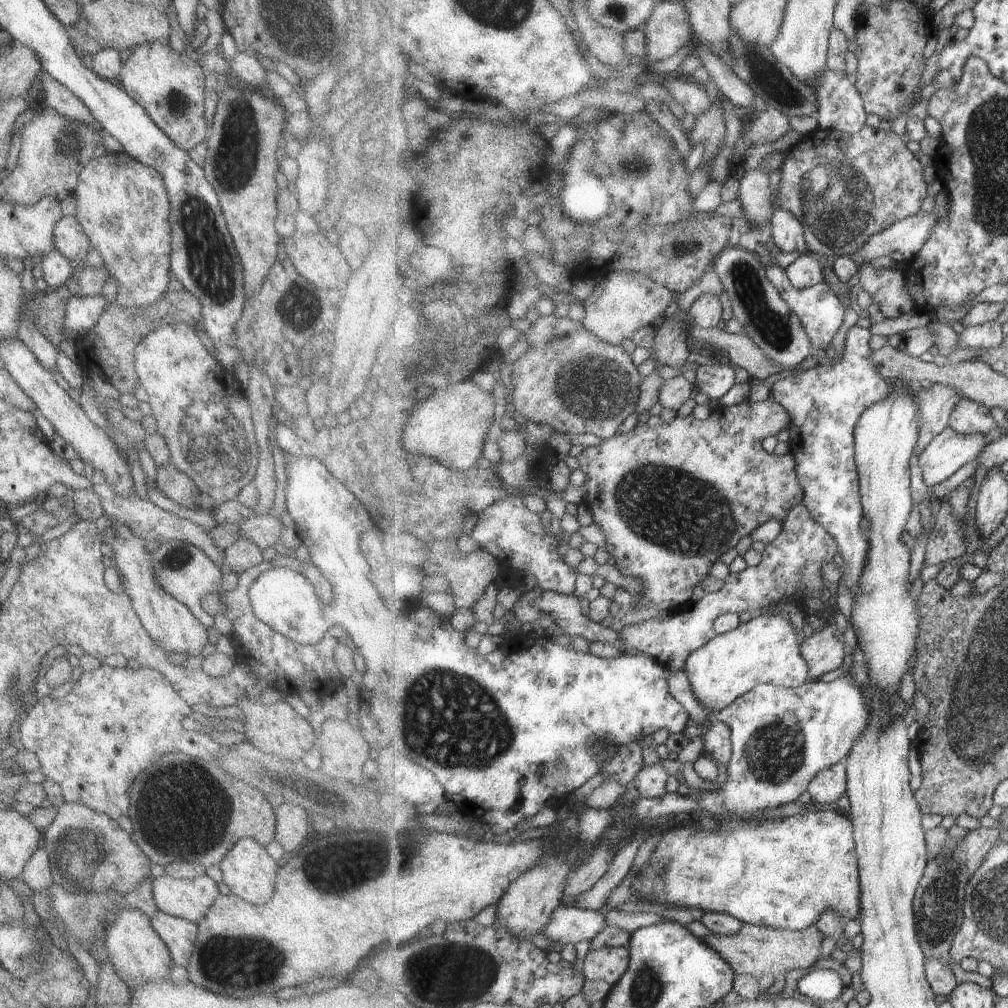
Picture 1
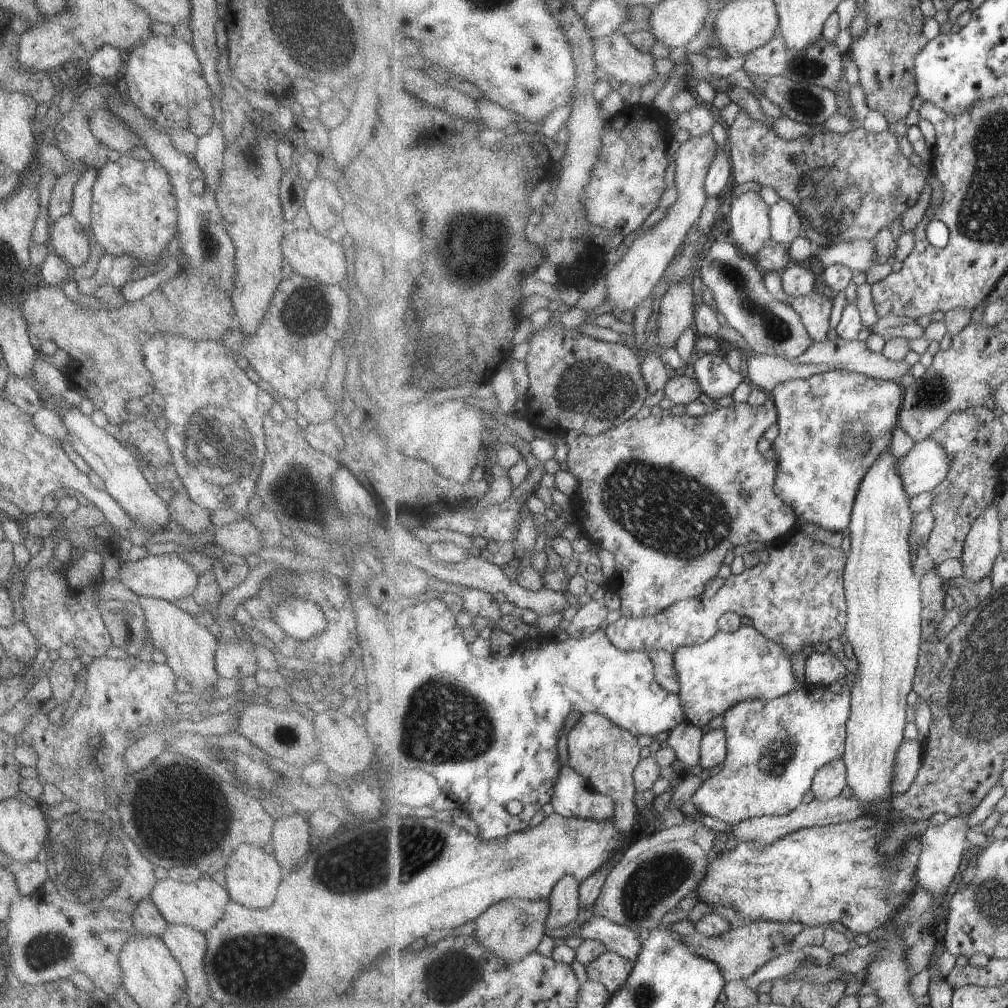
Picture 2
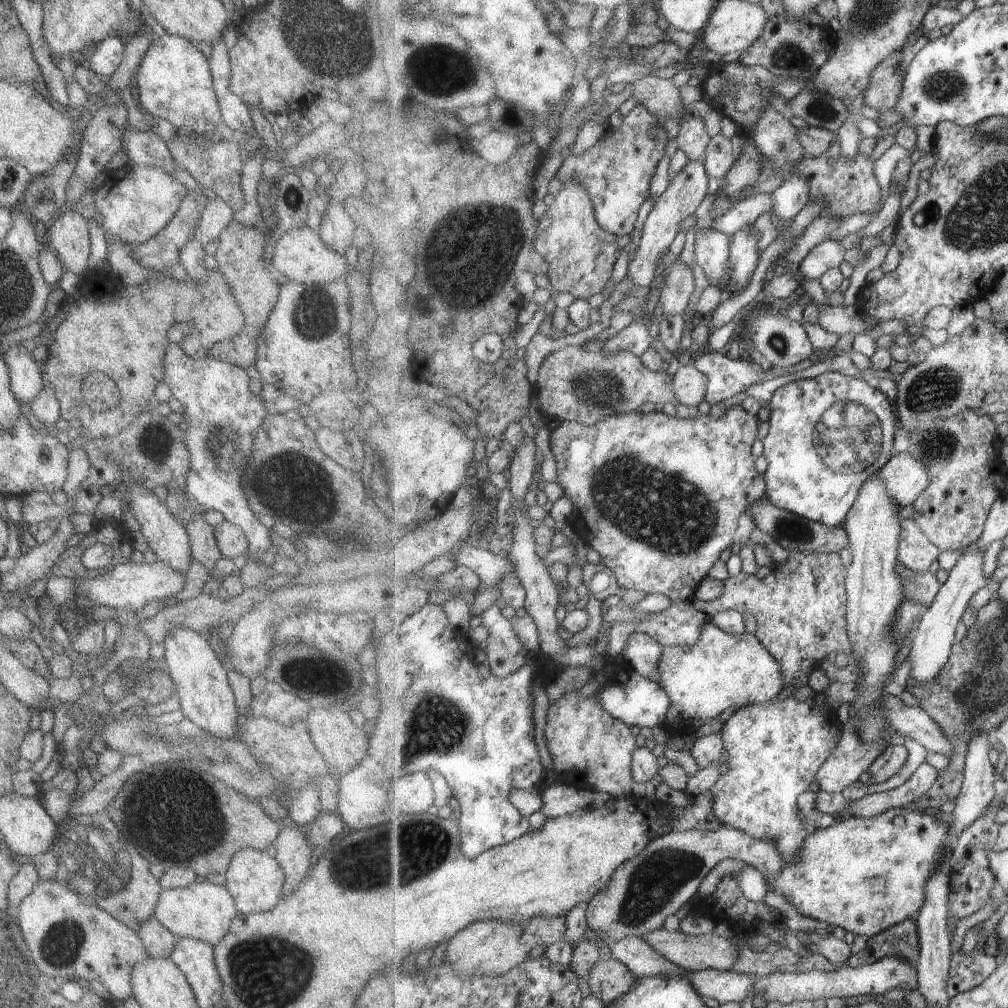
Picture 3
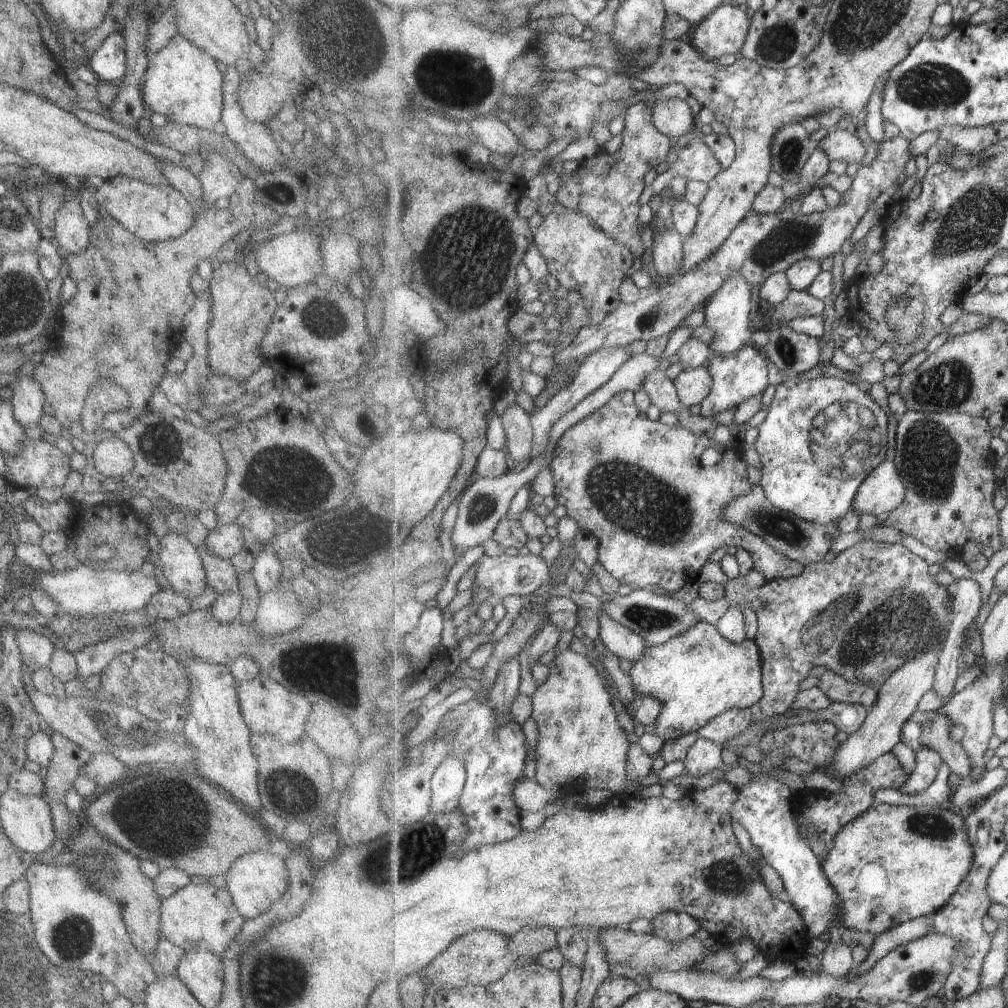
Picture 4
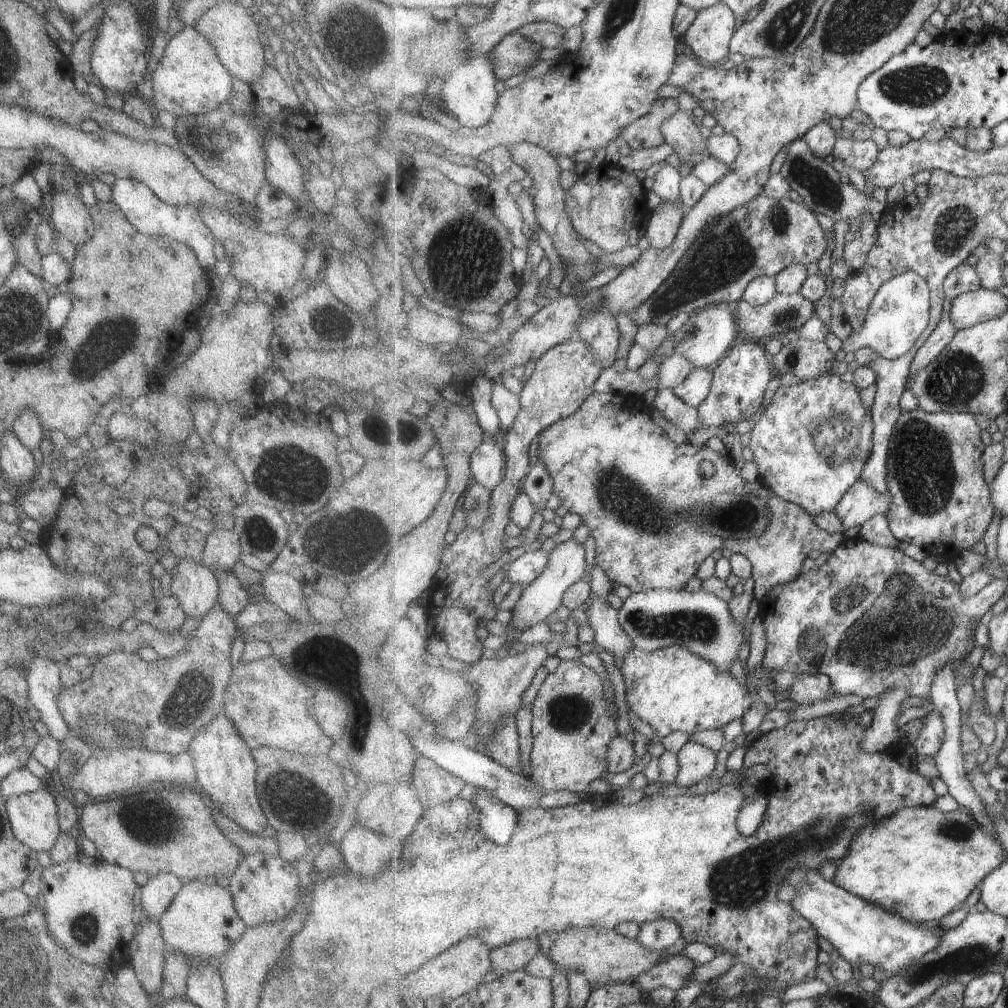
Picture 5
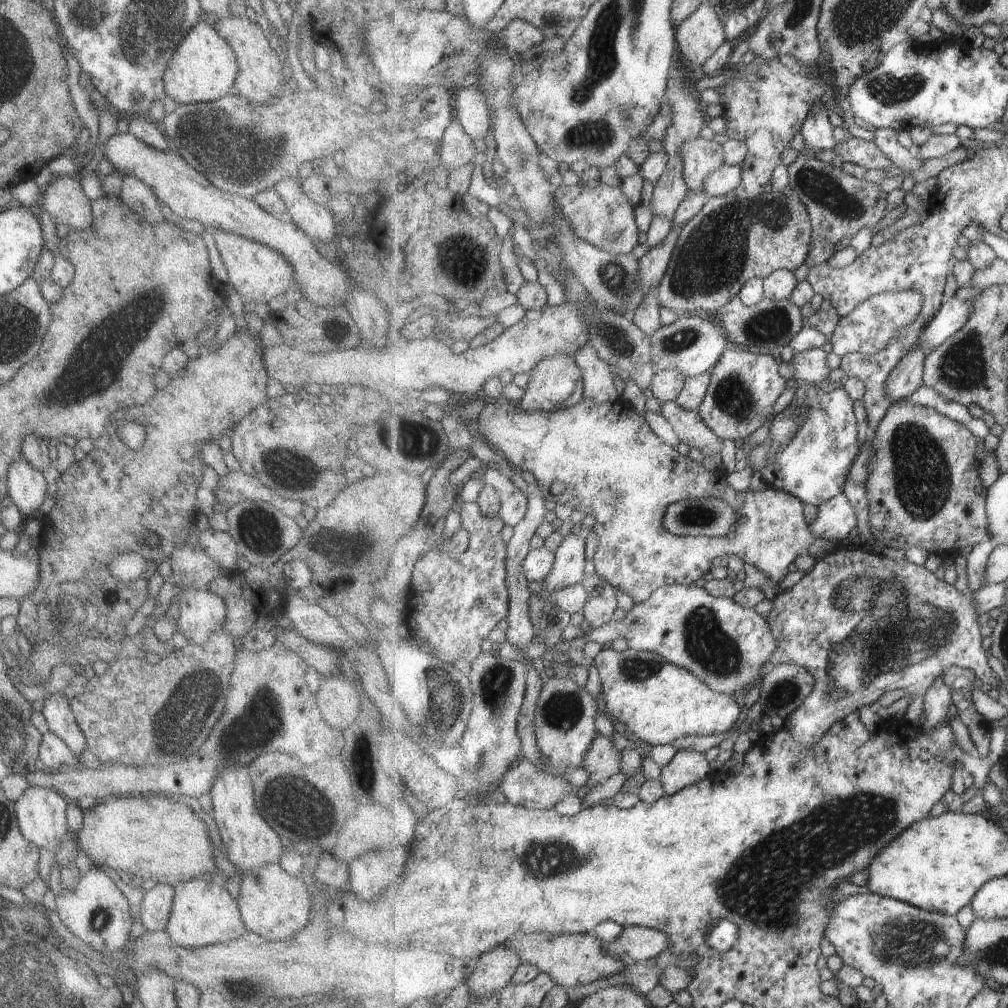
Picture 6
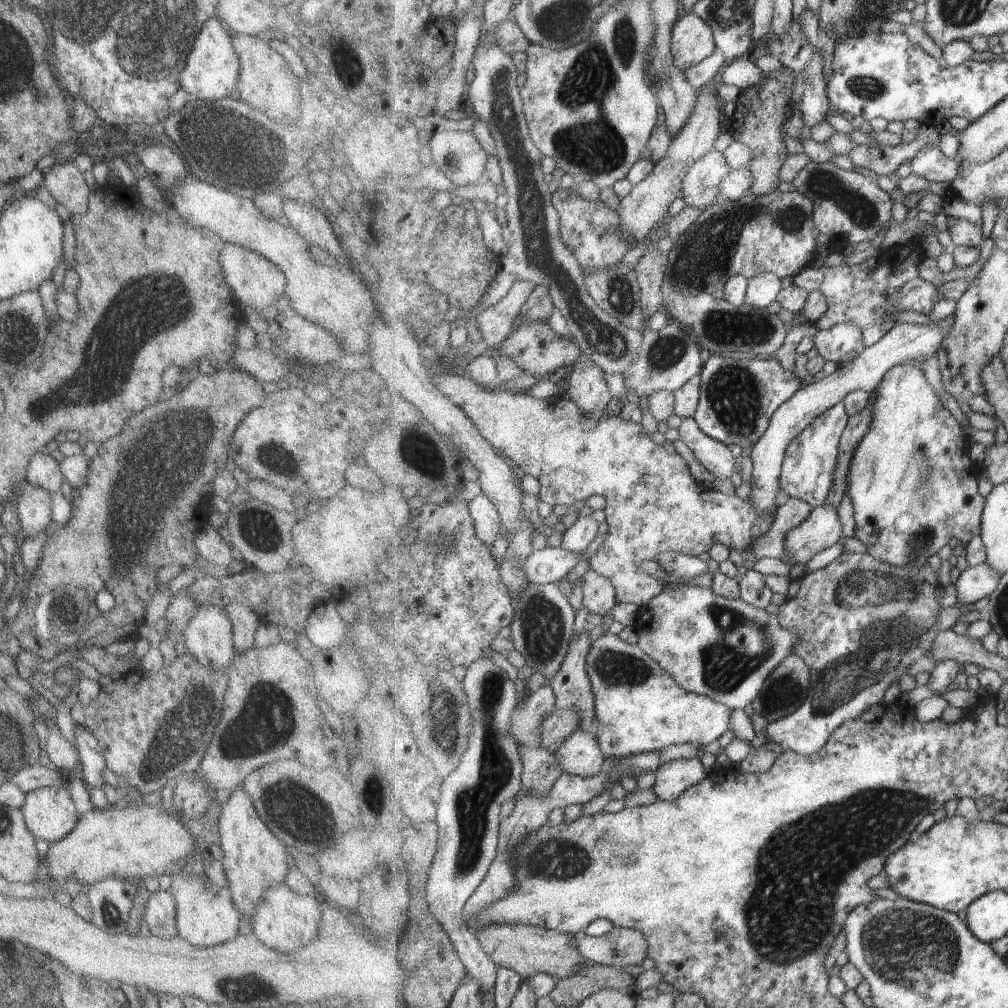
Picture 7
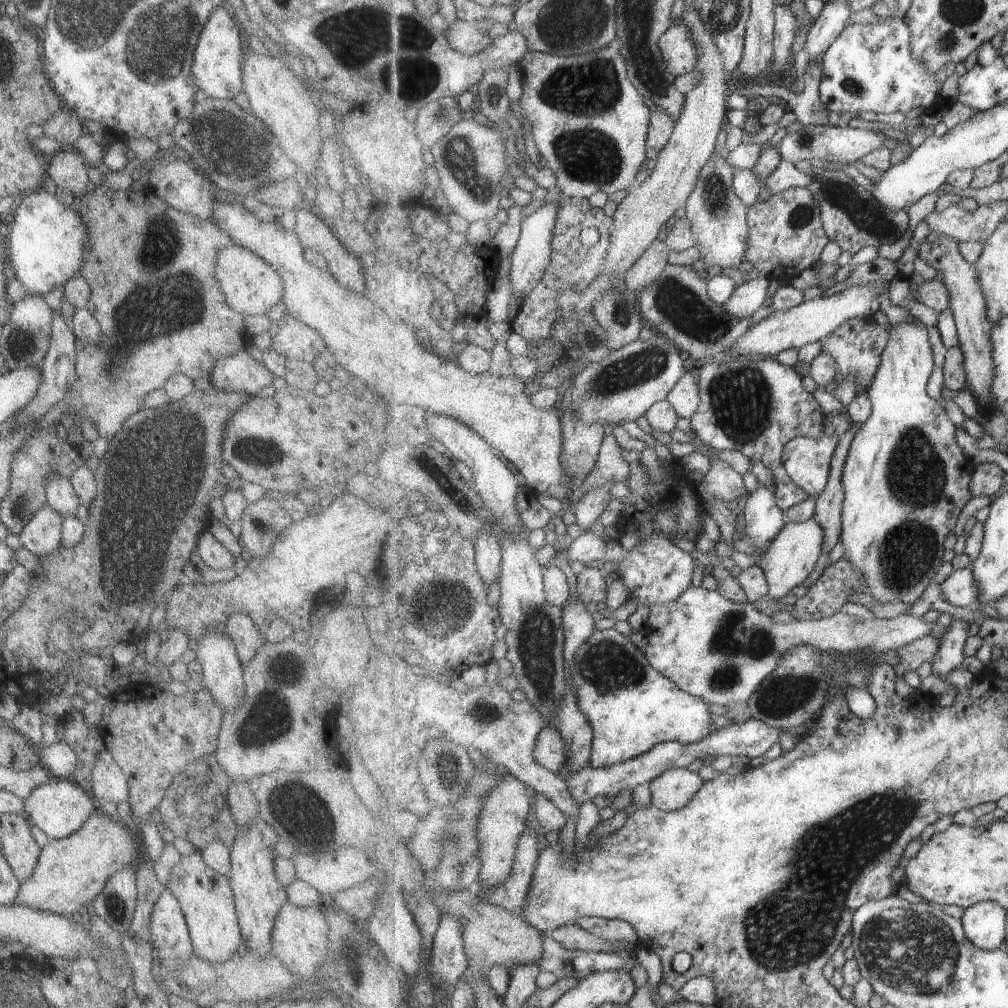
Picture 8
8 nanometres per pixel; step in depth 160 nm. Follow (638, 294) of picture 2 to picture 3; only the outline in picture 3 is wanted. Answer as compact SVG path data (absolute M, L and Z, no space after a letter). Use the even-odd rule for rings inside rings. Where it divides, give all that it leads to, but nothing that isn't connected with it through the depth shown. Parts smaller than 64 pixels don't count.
M703 159L699 161L689 160L681 172L674 176L665 192L656 200L653 210L648 214L644 222L639 246L628 268L628 275L639 287L649 286L653 282L655 268L657 268L657 260L661 261L663 258L663 256L660 258L661 254L665 250L667 251L667 248L673 244L673 240L677 238L679 226L681 226L683 218L695 214L695 210L701 206L701 202L705 200L705 196L710 194L709 184L710 175L707 172Z

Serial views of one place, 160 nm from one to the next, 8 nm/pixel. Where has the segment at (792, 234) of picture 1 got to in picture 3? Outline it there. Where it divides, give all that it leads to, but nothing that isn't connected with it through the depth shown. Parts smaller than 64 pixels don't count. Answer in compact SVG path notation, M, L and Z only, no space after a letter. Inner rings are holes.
M791 175L773 192L775 216L781 220L797 218L810 201L810 180L801 175Z

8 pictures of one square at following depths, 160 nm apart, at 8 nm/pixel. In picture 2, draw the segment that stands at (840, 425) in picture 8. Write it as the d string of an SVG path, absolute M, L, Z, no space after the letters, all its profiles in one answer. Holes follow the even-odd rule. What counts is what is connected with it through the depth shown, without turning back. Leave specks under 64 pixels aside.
M837 369L808 379L793 379L778 384L769 395L778 407L776 425L780 428L779 436L771 443L778 462L776 494L796 512L799 520L830 531L848 527L863 479L892 445L904 401L903 387L892 381Z

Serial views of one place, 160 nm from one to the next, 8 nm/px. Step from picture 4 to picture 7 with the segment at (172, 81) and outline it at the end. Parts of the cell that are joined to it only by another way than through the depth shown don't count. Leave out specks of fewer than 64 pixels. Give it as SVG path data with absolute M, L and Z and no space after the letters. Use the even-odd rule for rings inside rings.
M209 17L201 25L185 57L183 68L177 77L179 86L187 92L191 101L195 99L214 101L234 95L237 77L238 58L233 50L229 31L217 20L217 17Z

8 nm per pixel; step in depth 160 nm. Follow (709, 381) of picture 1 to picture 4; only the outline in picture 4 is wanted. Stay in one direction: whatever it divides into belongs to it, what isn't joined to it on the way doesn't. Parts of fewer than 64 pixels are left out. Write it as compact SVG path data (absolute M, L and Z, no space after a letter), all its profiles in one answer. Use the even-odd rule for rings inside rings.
M755 344L745 345L740 351L737 351L731 355L720 355L714 354L709 364L707 364L710 373L714 378L714 388L712 393L702 402L701 418L705 421L709 417L723 412L723 410L729 410L736 406L743 404L745 400L749 398L755 398L757 394L763 394L769 386L769 360L762 349L757 347Z

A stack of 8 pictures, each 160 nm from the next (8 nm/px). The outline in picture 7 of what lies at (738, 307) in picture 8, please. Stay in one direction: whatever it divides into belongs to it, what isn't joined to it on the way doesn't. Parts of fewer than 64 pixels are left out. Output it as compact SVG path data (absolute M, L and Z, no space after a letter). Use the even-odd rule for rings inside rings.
M763 273L749 280L745 304L750 308L776 308L777 295L783 289L781 277L773 273Z

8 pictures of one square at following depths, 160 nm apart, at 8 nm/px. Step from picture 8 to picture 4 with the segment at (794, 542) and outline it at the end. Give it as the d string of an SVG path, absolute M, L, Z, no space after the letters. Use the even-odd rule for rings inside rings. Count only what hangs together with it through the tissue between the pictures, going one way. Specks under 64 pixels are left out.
M885 461L863 481L851 511L879 518L893 512L903 502L906 486L894 461Z

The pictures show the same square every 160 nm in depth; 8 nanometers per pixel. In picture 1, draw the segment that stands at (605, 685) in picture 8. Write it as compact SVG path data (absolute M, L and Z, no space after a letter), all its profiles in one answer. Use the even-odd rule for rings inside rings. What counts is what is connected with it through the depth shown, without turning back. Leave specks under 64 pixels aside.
M786 611L776 615L767 613L741 623L739 628L731 632L713 637L705 646L689 655L684 671L691 681L694 695L708 711L718 713L760 684L771 683L785 688L804 685L811 676L806 658L803 658L802 642L801 638L795 634L791 618Z

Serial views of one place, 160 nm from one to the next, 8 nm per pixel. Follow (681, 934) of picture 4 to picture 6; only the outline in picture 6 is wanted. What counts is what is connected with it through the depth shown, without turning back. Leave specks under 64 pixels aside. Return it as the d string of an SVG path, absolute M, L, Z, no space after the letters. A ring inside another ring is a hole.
M626 926L619 938L611 942L604 942L602 947L613 958L632 967L637 963L644 963L659 956L666 950L668 938L664 932L649 927Z

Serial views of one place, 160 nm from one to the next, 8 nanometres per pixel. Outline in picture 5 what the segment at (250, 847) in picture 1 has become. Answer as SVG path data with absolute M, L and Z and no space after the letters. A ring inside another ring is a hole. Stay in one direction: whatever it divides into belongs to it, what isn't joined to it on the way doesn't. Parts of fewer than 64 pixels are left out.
M276 854L243 855L228 880L226 889L230 892L235 912L246 927L278 921L288 915L300 900L301 887L296 869Z

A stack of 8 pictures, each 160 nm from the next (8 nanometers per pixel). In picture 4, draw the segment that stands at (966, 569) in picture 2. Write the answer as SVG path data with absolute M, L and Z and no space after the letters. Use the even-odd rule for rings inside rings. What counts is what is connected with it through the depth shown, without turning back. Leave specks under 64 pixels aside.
M946 638L941 643L931 645L916 659L898 668L879 688L877 700L868 712L866 721L850 735L838 748L836 757L836 775L846 777L855 774L855 771L875 762L880 756L893 750L899 742L902 742L902 728L917 710L919 700L925 692L934 687L936 668L940 661L940 650Z

